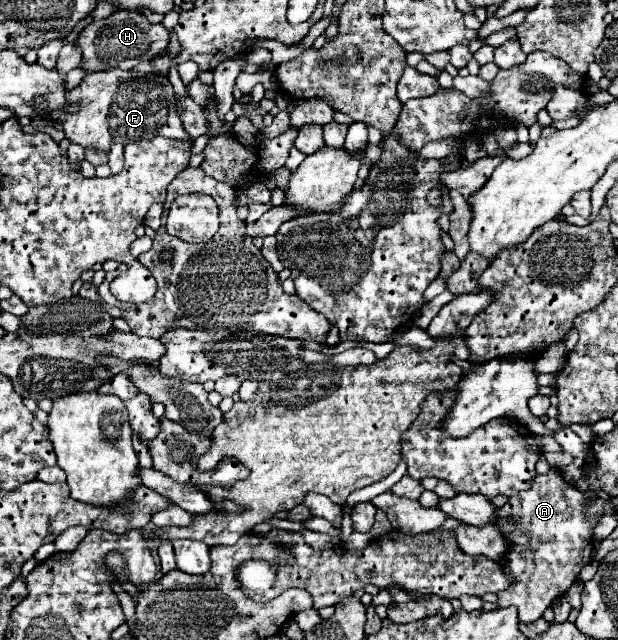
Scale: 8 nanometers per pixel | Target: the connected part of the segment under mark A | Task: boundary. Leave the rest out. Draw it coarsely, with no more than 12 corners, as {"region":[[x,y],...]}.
{"region":[[551,468],[497,510],[497,594],[535,622],[593,558],[583,494]]}

